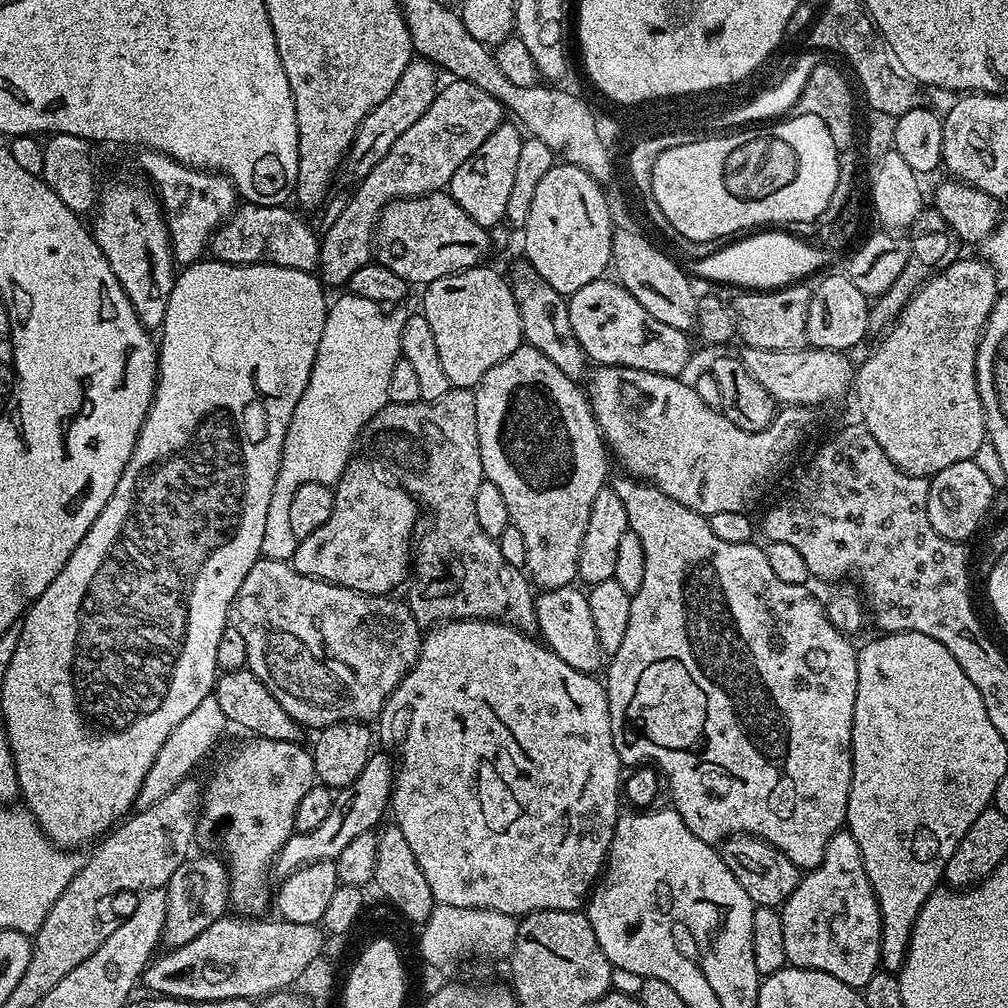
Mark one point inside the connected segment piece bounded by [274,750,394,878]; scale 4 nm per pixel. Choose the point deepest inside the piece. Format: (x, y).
(356, 809)

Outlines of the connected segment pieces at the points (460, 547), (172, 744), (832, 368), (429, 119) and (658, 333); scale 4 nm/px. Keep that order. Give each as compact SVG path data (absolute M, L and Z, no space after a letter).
M451 387L446 394L442 394L442 398L431 402L387 403L382 410L378 410L378 414L374 414L374 418L370 418L363 435L366 440L368 436L369 446L382 459L389 460L401 472L399 487L432 511L432 525L424 533L419 533L414 544L414 571L406 595L408 608L421 629L428 630L453 620L499 620L507 621L519 632L535 633L536 596L529 577L502 558L499 543L486 534L486 530L482 530L478 517L474 515L474 497L478 494L478 486L485 480L478 442L475 391Z
M216 695L202 698L202 702L198 702L193 712L182 718L182 722L174 726L174 730L170 730L170 738L162 742L162 750L158 750L158 758L154 758L154 766L150 766L142 782L142 790L138 794L135 807L142 810L146 806L154 806L154 802L166 798L166 794L174 791L183 780L189 779L193 775L192 767L223 738L224 728L228 727L228 719L226 714L222 714L222 706L218 706Z
M747 346L741 347L741 352L738 352L738 359L744 363L746 370L750 370L750 374L754 374L755 380L758 381L761 386L766 386L766 390L774 399L776 399L777 405L780 406L817 406L816 404L824 404L827 400L832 400L835 396L840 396L844 391L849 391L850 385L853 383L854 368L853 365L848 365L848 356L843 352L831 352L825 348L814 348L811 346L797 346L791 350L774 350L773 352L767 352L761 348L750 348Z
M455 78L451 79L445 87L443 85L437 91L434 102L431 103L425 114L394 142L386 157L382 158L382 161L378 162L378 165L374 166L369 174L359 179L357 183L359 186L346 206L333 220L326 232L321 235L320 267L318 269L321 283L328 288L331 286L345 287L351 274L371 263L376 223L385 206L390 201L424 196L426 193L445 189L455 171L462 166L462 162L466 162L466 158L470 158L470 154L474 154L474 150L478 150L478 146L482 146L482 142L486 142L486 138L490 138L490 134L494 134L496 127L505 123L505 120L506 110L494 97L486 94L486 90L478 90L478 86Z
M615 279L586 282L582 290L567 297L567 302L574 338L578 338L584 355L593 365L633 368L675 377L679 377L680 371L687 366L689 333L658 322L658 318L654 318L654 314Z

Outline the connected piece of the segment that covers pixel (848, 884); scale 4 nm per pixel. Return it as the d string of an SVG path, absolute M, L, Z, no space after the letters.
M847 830L833 834L820 865L801 875L794 894L779 913L791 967L825 972L857 990L863 990L877 974L881 967L882 918L854 834Z

